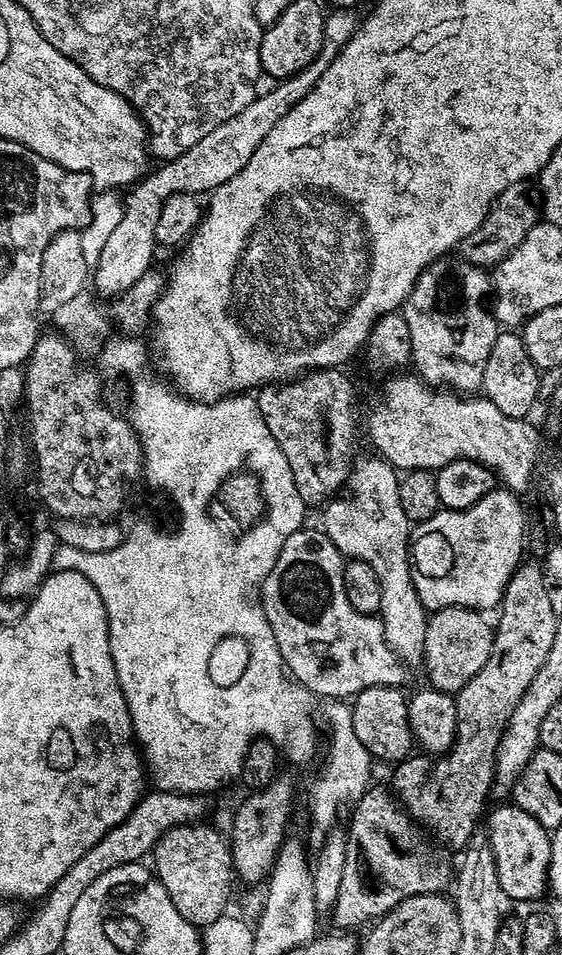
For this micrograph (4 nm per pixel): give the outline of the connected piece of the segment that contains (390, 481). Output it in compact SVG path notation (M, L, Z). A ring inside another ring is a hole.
M371 455L353 463L346 481L348 496L337 495L323 505L322 530L330 542L334 542L341 556L367 562L374 569L374 574L378 574L378 586L382 586L378 615L386 634L386 642L405 665L419 665L424 658L429 613L422 606L412 581L410 532L408 536L410 522L398 498L397 469L379 455Z

